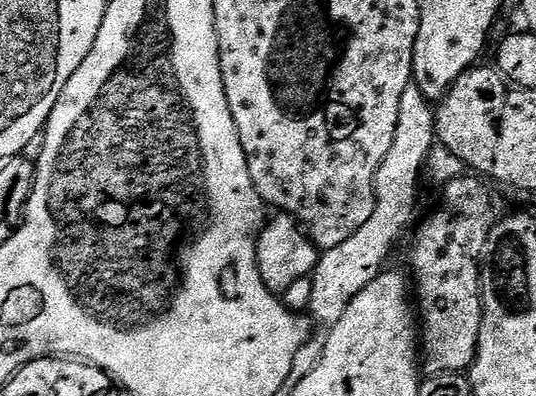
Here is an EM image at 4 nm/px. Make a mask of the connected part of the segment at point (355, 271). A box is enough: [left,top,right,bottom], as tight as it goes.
[308,84,437,323]

